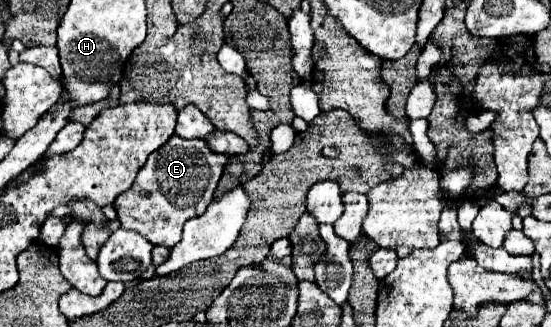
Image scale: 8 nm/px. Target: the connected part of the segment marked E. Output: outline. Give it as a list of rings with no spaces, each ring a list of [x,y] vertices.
[[[172,135],[166,145],[148,157],[146,165],[138,171],[134,185],[116,197],[114,209],[122,229],[136,231],[152,245],[172,249],[180,241],[182,225],[188,219],[202,215],[212,203],[214,189],[228,161],[230,155],[212,151],[202,139],[180,139],[178,135]]]

